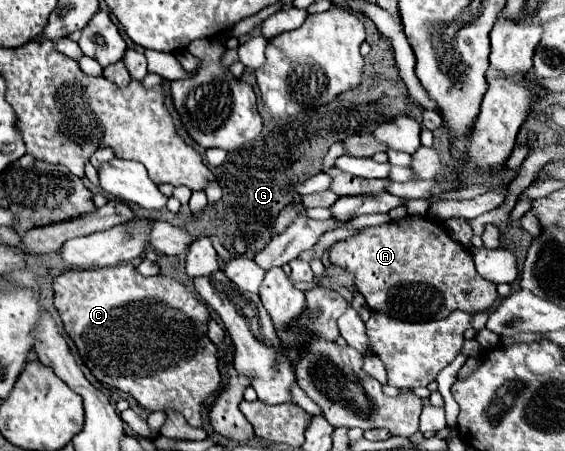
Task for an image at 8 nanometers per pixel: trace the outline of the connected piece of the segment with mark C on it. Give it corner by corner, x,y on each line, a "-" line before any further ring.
132,264
62,272
54,278
54,292
54,306
64,330
98,382
130,394
150,412
174,408
190,426
202,426
202,402
220,386
218,350
206,334
210,312
202,300
196,300
190,290
170,276
140,276

